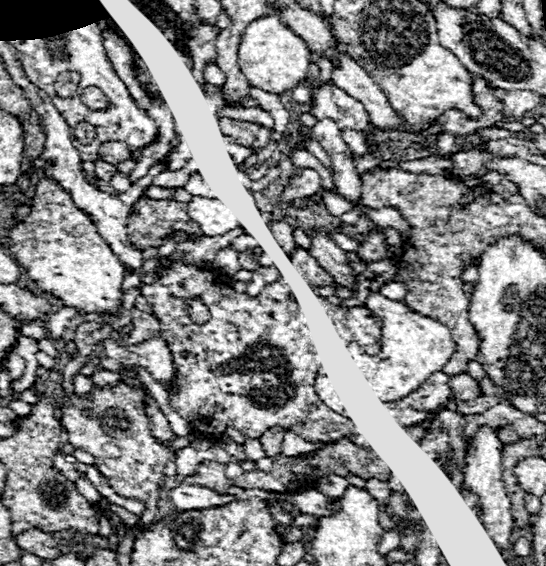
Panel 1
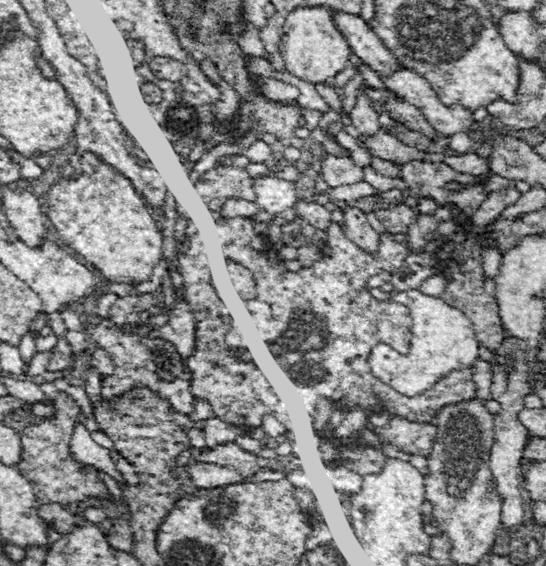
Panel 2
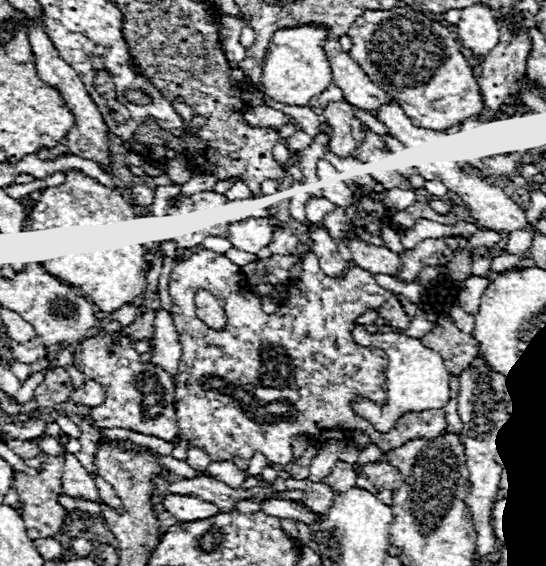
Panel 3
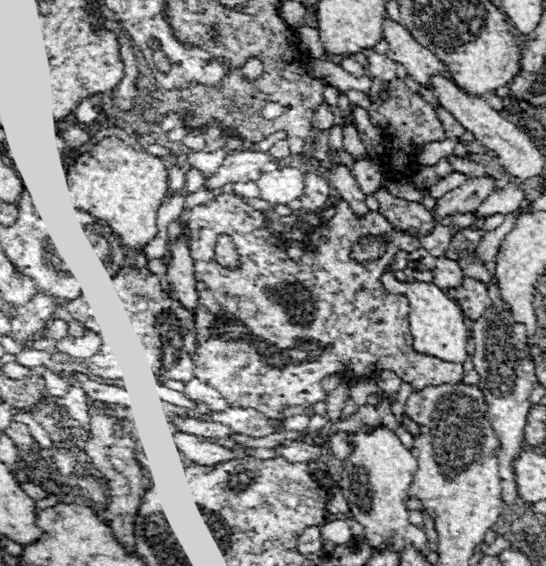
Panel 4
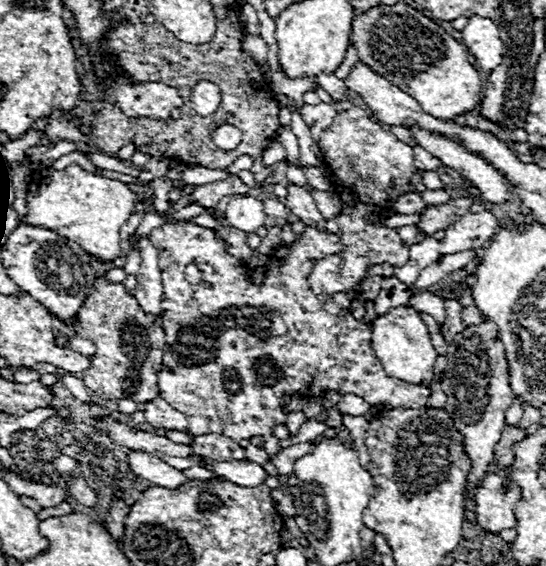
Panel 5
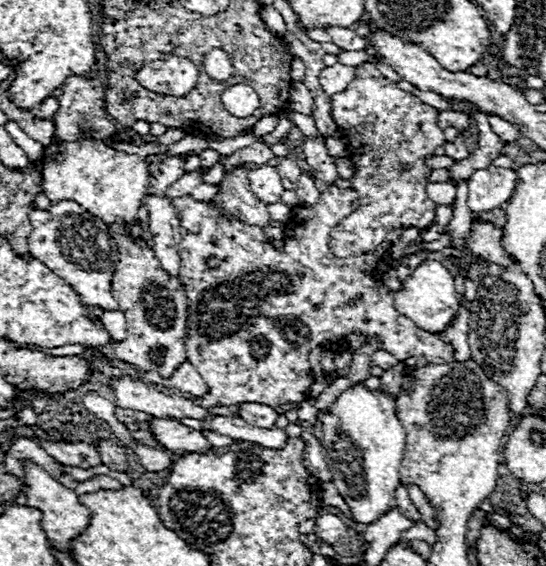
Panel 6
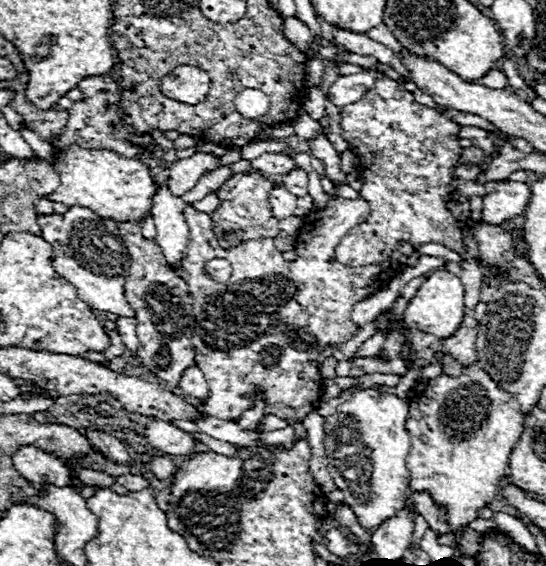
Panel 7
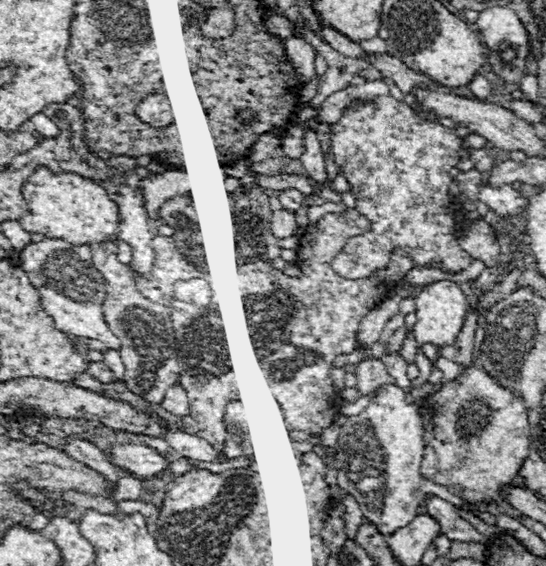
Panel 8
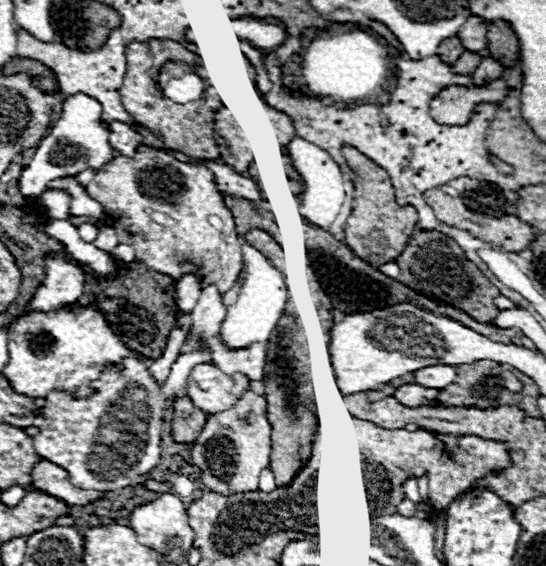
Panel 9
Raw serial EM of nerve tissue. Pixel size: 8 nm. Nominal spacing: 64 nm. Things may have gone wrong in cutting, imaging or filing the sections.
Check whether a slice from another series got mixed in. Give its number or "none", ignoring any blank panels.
9

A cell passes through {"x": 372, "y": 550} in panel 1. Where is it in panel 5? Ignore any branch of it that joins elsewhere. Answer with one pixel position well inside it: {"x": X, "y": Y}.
{"x": 334, "y": 489}

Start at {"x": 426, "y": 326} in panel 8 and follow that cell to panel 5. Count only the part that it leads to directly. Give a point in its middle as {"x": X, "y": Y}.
{"x": 401, "y": 340}

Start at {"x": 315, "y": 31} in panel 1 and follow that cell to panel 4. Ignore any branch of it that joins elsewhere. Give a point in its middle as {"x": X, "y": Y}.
{"x": 421, "y": 63}

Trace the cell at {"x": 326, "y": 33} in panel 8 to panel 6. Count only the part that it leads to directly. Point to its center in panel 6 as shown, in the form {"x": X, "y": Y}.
{"x": 345, "y": 38}

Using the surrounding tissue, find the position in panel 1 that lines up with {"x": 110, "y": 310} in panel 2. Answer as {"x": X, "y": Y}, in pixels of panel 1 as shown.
{"x": 78, "y": 334}

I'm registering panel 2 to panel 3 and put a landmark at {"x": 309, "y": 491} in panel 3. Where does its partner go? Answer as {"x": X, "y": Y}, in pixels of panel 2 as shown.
{"x": 337, "y": 451}

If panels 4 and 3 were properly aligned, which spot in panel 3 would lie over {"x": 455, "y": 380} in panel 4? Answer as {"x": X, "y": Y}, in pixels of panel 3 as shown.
{"x": 435, "y": 427}

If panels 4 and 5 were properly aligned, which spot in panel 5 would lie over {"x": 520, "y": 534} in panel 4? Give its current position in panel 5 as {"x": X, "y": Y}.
{"x": 479, "y": 564}

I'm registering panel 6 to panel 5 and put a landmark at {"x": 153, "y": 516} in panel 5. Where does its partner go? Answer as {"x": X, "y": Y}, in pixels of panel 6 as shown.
{"x": 189, "y": 485}

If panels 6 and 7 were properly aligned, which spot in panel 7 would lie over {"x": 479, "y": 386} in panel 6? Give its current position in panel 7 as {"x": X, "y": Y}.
{"x": 487, "y": 399}

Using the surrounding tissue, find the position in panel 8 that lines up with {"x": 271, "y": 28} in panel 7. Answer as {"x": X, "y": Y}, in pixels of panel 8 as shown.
{"x": 264, "y": 45}

